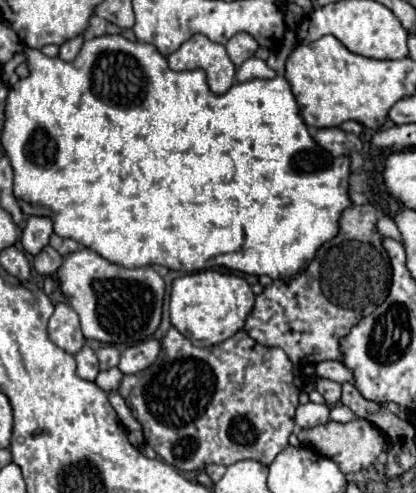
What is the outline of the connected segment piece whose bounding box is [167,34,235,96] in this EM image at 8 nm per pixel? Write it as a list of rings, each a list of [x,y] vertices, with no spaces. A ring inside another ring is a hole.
[[[195,34],[187,42],[183,42],[179,50],[167,56],[167,62],[175,72],[195,68],[205,70],[207,84],[217,96],[225,94],[235,82],[235,64],[227,56],[225,46],[211,42],[203,34]]]

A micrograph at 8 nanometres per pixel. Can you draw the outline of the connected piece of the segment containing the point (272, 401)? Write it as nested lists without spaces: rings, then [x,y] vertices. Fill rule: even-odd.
[[[171,328],[161,340],[161,354],[143,372],[123,376],[119,394],[125,398],[135,420],[143,426],[145,442],[173,468],[183,472],[201,470],[205,464],[229,466],[239,460],[257,460],[269,466],[289,442],[287,438],[295,430],[295,410],[299,406],[299,394],[303,380],[281,348],[267,348],[255,344],[245,330],[239,330],[233,338],[211,346],[199,348],[191,344],[177,328]]]

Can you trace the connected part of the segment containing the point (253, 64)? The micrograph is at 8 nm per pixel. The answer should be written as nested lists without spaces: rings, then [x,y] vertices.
[[[253,56],[237,70],[237,82],[247,82],[255,78],[275,78],[275,72],[265,64],[265,60]]]

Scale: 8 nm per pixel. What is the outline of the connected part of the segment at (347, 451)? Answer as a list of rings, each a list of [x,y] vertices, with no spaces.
[[[355,418],[347,424],[339,424],[339,422],[329,421],[323,426],[315,426],[315,428],[301,428],[297,434],[299,442],[315,452],[319,452],[321,456],[327,456],[331,460],[335,460],[341,468],[343,474],[355,474],[367,466],[371,466],[375,462],[375,458],[387,450],[387,440],[383,436],[383,432],[379,432],[379,428],[371,426],[367,420]]]

